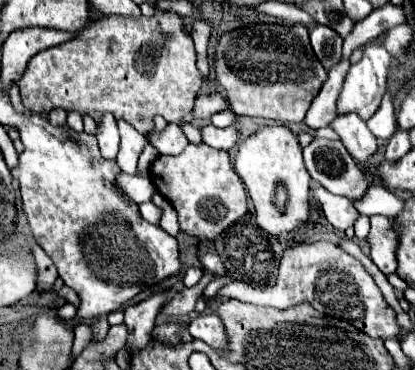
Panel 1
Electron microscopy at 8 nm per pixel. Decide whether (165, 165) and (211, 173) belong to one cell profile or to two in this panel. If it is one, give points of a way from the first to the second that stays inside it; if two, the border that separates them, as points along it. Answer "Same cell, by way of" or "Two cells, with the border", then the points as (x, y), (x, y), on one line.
Same cell, by way of (188, 167)

